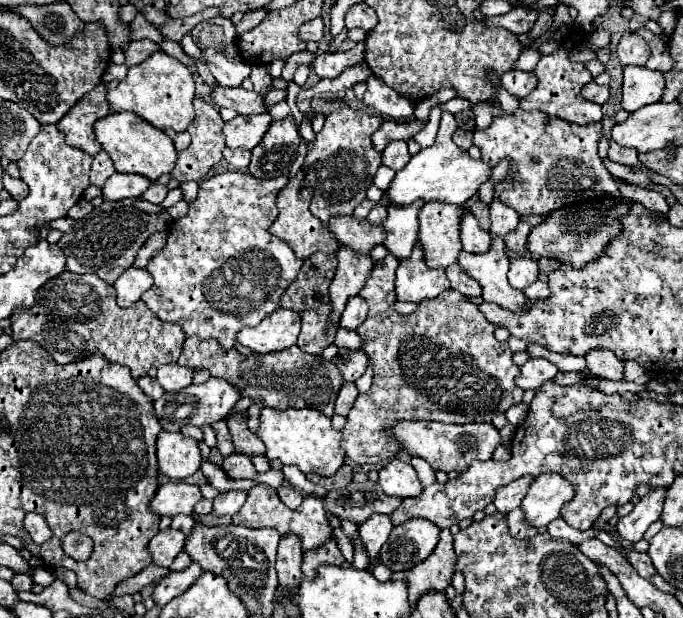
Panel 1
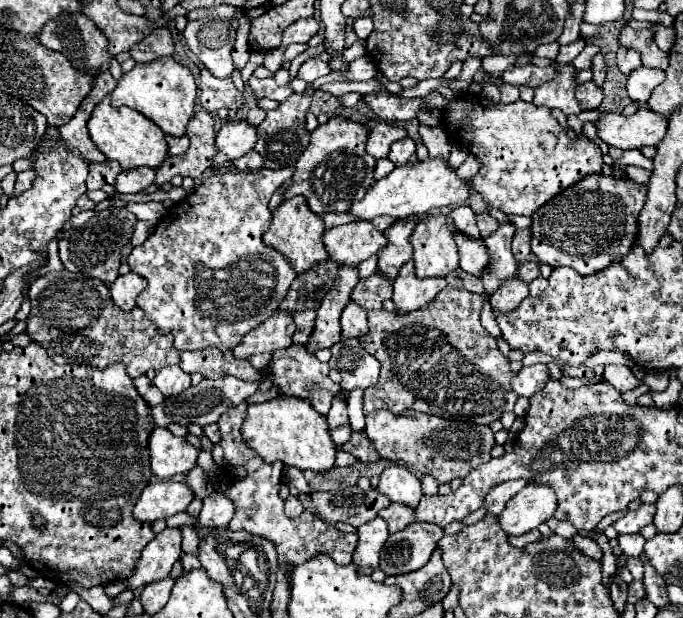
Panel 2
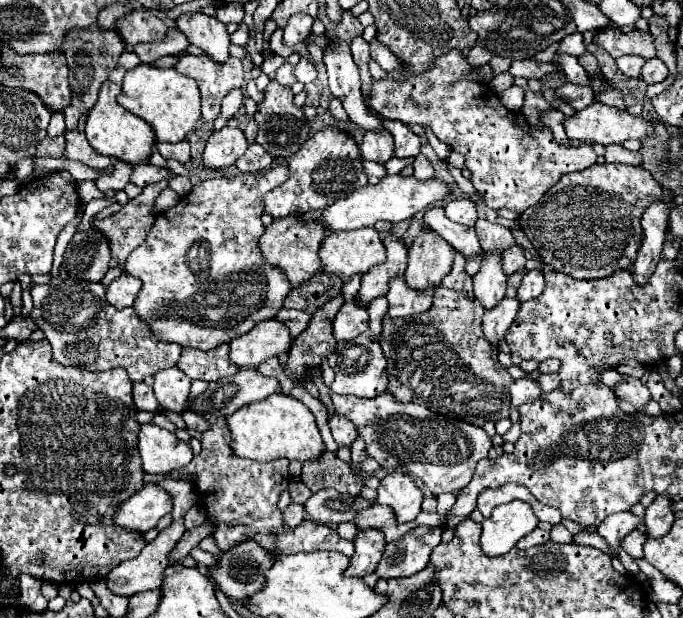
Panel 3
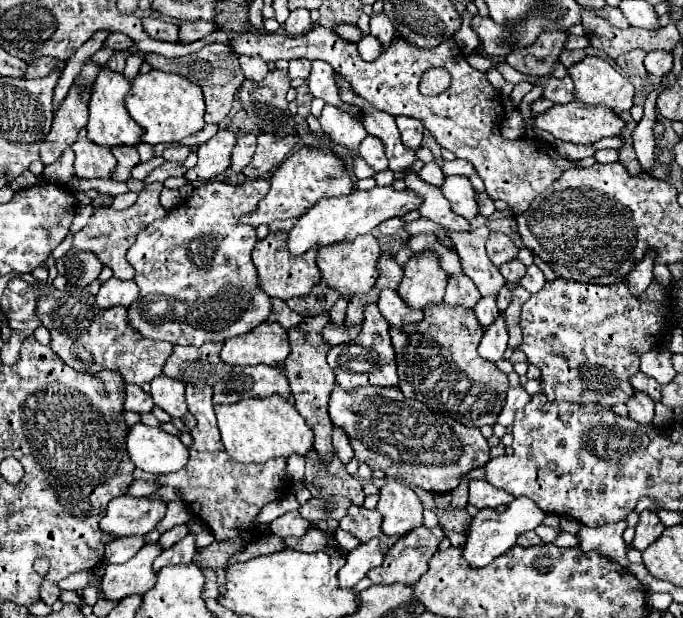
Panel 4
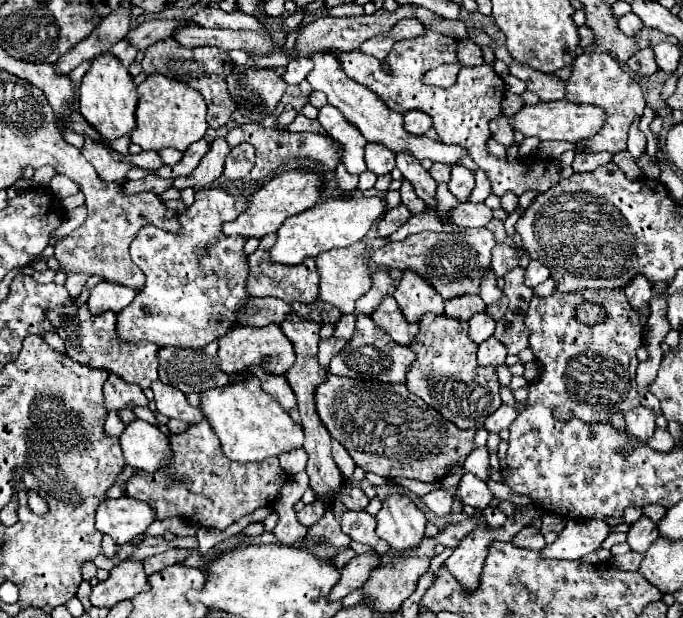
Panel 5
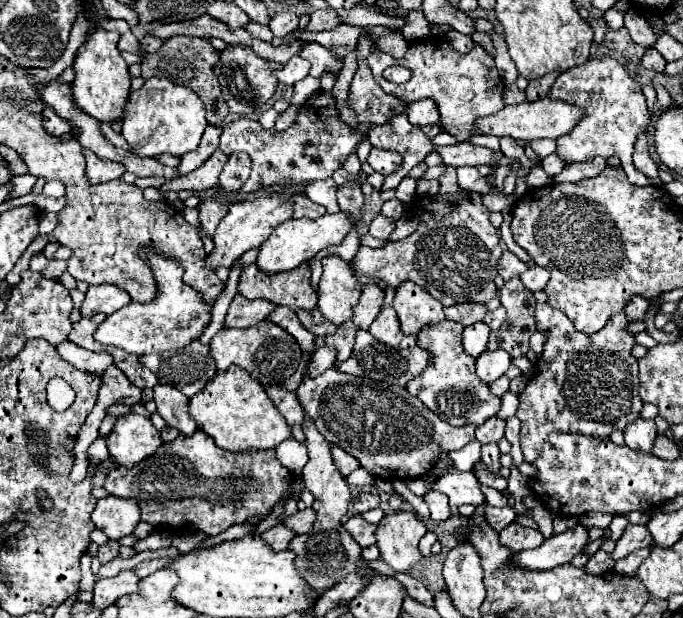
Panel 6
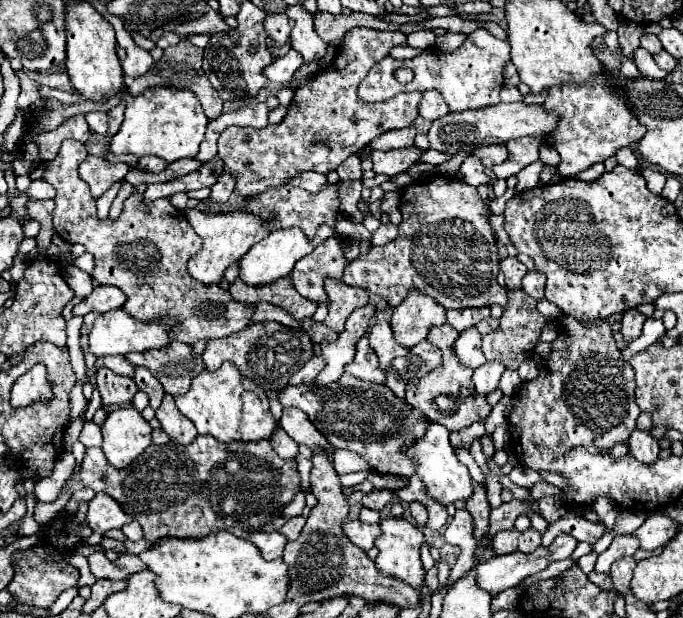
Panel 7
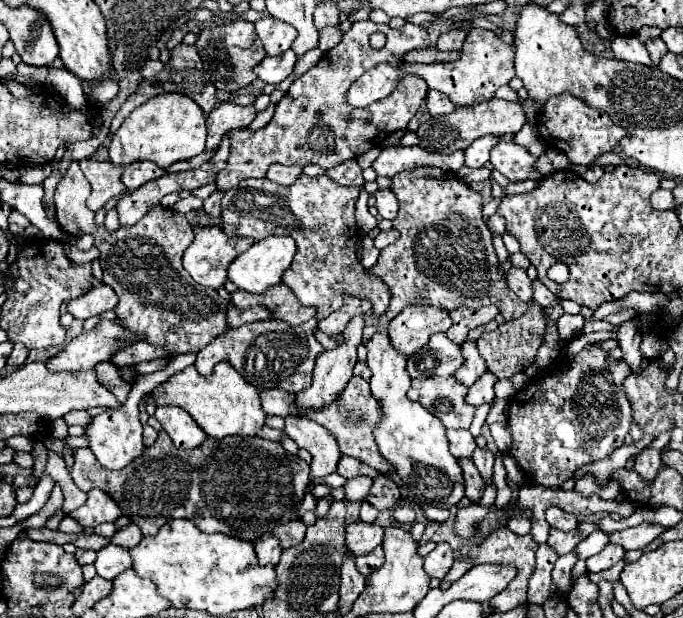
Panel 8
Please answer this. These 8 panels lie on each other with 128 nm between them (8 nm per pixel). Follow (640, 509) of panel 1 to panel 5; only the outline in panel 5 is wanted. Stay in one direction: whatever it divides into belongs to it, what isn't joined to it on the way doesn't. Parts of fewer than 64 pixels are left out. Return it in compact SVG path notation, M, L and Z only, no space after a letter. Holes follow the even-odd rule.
M568 520L558 540L546 544L540 550L540 556L548 560L578 560L584 554L598 550L608 534L610 526L604 520Z

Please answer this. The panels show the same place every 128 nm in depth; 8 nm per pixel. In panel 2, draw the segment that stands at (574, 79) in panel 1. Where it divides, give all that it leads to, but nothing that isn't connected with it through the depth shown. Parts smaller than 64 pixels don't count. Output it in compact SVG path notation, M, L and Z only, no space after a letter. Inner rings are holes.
M564 66L560 68L558 76L534 90L534 104L546 106L546 108L560 108L566 116L582 112L578 106L578 100L574 98L574 88L578 84L574 82L574 68Z

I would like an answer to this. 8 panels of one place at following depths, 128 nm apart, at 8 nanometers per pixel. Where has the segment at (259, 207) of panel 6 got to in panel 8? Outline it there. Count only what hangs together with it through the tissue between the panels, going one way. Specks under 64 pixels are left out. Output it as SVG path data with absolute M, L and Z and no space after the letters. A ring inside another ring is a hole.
M198 226L190 248L184 252L184 270L200 286L218 290L226 282L228 264L250 246L252 240L228 238L220 226Z

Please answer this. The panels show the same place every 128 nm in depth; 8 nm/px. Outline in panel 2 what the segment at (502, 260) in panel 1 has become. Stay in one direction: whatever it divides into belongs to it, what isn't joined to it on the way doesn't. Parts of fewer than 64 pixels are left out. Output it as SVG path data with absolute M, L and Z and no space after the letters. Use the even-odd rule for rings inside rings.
M454 230L454 240L456 240L458 252L460 252L460 268L464 272L480 278L482 270L488 266L488 260L490 260L484 240L482 238L468 240L468 236L464 236L464 232L456 232L456 230Z

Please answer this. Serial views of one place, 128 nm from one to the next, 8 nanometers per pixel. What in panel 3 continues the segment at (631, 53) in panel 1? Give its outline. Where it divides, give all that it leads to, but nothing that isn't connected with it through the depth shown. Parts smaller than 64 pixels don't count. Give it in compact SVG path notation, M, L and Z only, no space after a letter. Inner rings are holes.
M620 56L620 58L616 60L616 64L618 64L618 68L620 68L626 76L638 78L638 76L640 76L640 70L642 70L642 66L644 66L644 58L640 58L640 56Z

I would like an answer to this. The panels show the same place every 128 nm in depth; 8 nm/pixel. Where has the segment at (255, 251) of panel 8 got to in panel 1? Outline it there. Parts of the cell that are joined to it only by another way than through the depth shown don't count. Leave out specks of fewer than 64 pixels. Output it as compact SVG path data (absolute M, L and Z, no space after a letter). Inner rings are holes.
M442 112L442 122L440 122L438 136L436 136L436 144L432 144L430 148L424 148L416 156L412 156L410 162L402 170L396 172L392 184L384 192L390 200L390 206L404 208L404 206L414 204L416 200L446 202L446 204L460 206L478 192L480 184L484 184L490 176L490 166L484 164L482 160L472 160L466 150L460 150L452 142L454 132L456 132L454 114Z

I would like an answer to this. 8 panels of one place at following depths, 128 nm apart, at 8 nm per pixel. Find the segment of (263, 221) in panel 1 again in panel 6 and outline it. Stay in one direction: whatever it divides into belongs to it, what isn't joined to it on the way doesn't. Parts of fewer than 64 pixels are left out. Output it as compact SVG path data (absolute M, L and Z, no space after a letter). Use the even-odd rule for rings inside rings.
M206 198L206 200L200 202L198 212L200 212L200 222L204 226L204 232L208 236L212 236L212 232L216 230L220 218L228 212L228 206L222 204L222 202L218 202L218 200L214 200L214 198ZM142 250L140 256L148 258L152 264L152 272L158 282L158 296L152 304L128 304L120 308L116 314L106 316L106 320L98 326L94 332L94 340L104 346L116 346L130 354L154 354L154 352L168 352L178 350L186 344L190 344L194 338L198 338L204 328L210 322L210 310L202 300L200 294L194 292L190 286L182 282L182 268L166 260L164 256L158 256L154 252Z

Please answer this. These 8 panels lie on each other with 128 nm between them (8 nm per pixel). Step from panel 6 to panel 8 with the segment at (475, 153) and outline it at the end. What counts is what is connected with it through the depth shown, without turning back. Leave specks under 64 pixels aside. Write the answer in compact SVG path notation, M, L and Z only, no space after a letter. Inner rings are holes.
M500 142L492 148L492 166L502 172L510 182L518 180L538 180L540 172L536 170L536 156L528 148L516 142Z

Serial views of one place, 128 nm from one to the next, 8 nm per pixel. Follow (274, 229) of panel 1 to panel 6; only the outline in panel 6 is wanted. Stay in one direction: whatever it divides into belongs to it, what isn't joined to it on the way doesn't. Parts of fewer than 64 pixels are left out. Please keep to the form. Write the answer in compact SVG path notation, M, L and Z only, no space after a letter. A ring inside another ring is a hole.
M254 264L244 266L238 282L238 294L250 300L262 298L290 310L314 310L318 304L318 296L310 286L308 264L300 264L300 268L294 268L292 272L272 276L260 274Z

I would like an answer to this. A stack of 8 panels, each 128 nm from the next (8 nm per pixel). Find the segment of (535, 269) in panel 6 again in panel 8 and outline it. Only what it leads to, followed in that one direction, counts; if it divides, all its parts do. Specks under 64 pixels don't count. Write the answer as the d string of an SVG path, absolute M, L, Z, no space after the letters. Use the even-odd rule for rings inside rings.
M536 280L534 282L534 302L540 304L542 308L548 308L548 306L556 306L558 298L540 280Z

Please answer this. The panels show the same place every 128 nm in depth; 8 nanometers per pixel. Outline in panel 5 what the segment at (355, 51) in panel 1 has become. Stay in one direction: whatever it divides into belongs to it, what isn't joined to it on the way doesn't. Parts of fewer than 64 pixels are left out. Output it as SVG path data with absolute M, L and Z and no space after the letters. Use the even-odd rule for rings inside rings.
M306 56L294 58L294 60L288 64L286 72L282 74L282 80L284 80L286 84L300 84L300 82L308 76L308 72L312 70L312 66L314 66L312 60L306 58Z

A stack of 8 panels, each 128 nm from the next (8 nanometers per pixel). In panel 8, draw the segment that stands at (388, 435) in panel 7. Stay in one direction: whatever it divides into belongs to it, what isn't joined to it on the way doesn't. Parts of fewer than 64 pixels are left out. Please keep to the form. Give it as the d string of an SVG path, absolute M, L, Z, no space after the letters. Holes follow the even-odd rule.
M360 376L350 378L348 386L344 388L344 392L340 394L340 398L338 398L336 402L332 402L330 406L326 406L324 410L308 412L306 416L312 418L312 420L316 420L318 424L322 424L328 432L332 432L332 434L336 436L342 454L352 456L352 458L356 458L356 460L362 460L364 464L376 468L376 470L382 472L382 474L392 472L392 464L390 464L388 460L384 460L384 456L378 452L376 442L374 442L374 438L372 438L374 424L376 424L376 420L380 418L380 408L378 408L378 402L376 402L376 400L372 398L372 394L370 394L368 380L364 380L364 378L360 378ZM272 388L272 390L262 390L260 392L260 402L262 402L262 408L268 416L282 416L286 418L290 410L294 410L294 394L288 394L288 392L282 392L278 388Z

